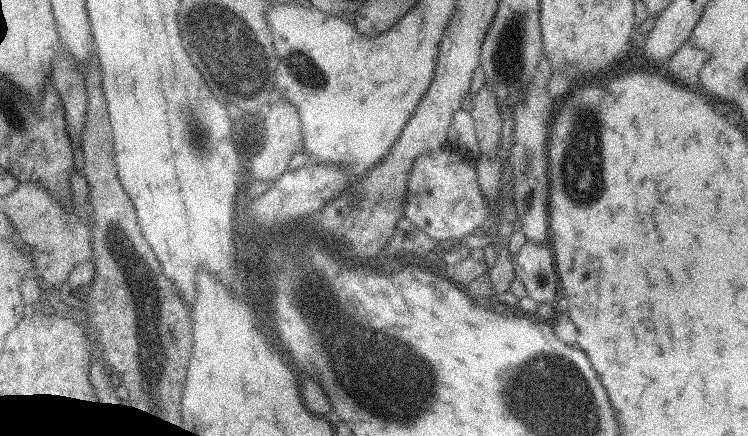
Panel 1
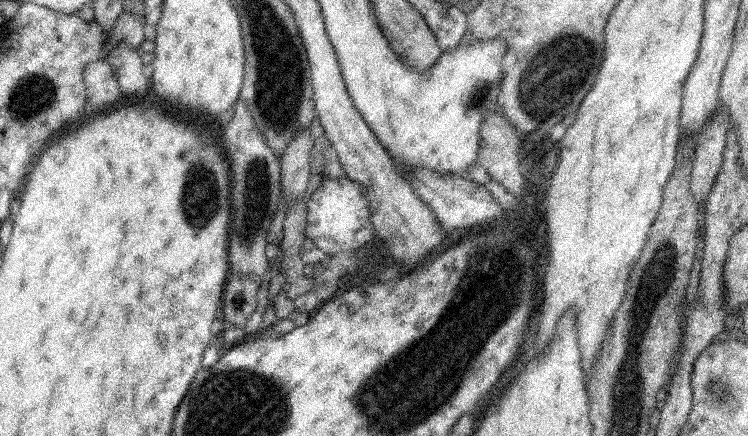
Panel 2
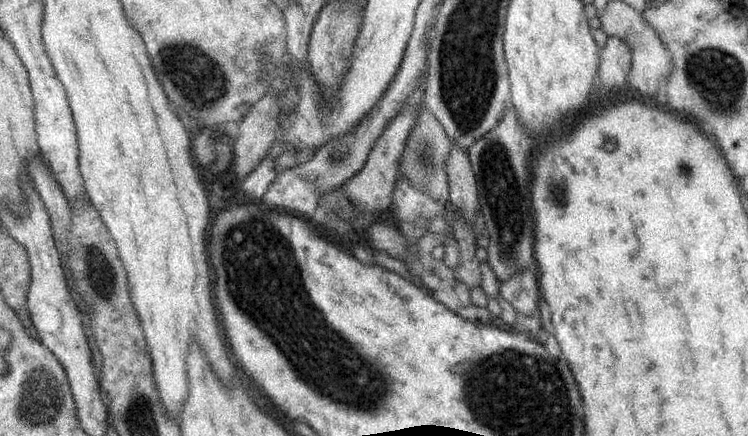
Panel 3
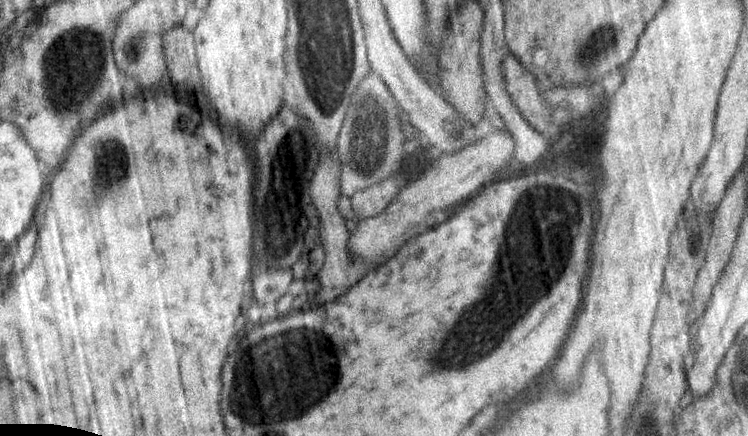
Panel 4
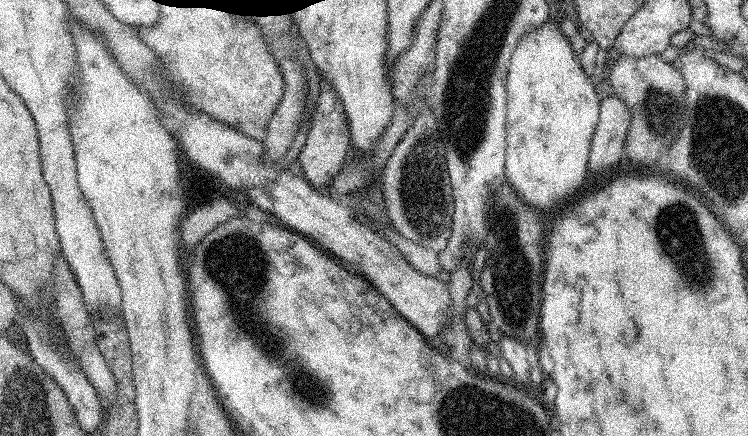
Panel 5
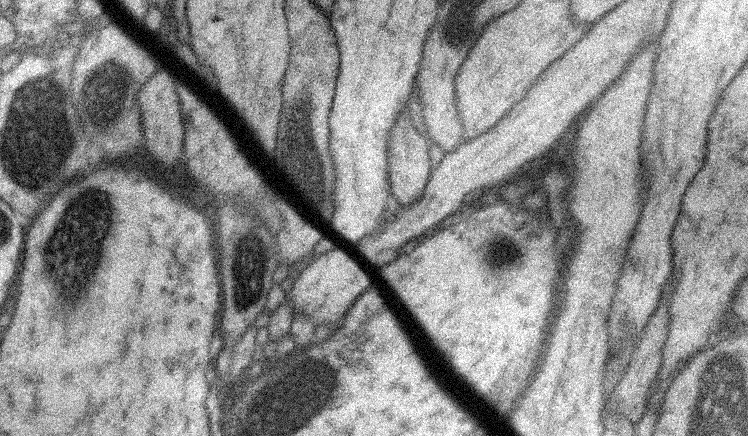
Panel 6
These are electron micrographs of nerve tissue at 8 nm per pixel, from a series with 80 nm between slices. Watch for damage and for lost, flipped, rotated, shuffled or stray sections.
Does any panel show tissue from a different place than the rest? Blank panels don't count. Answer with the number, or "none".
none

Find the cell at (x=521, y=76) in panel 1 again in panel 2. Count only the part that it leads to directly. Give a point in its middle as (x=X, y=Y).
(x=275, y=91)

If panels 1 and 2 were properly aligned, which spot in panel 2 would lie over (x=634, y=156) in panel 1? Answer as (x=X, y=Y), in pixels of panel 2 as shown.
(x=149, y=172)

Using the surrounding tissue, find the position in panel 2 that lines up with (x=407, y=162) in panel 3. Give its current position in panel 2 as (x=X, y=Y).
(x=345, y=175)

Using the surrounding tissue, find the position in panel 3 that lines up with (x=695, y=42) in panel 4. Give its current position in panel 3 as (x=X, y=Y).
(x=97, y=69)

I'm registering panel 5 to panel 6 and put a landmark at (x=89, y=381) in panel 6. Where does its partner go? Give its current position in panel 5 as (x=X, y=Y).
(x=671, y=399)

